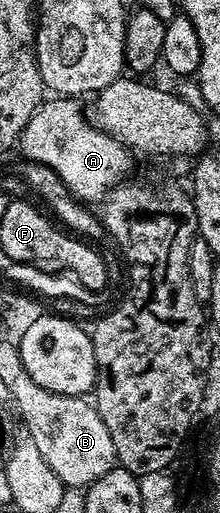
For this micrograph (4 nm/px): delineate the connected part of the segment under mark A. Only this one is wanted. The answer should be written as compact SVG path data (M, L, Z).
M48 98L36 109L36 113L26 122L26 126L20 131L18 149L20 156L25 160L42 162L42 166L50 166L62 182L66 182L73 196L81 202L103 201L104 197L116 187L129 179L128 171L132 168L133 153L122 142L115 140L112 135L97 126L91 119L84 117L80 109L81 101L76 98Z

